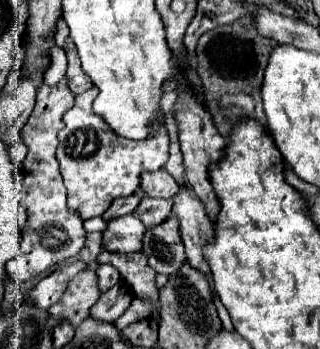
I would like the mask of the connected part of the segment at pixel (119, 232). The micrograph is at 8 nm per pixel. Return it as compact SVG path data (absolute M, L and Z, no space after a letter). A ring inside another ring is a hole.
M134 214L122 216L120 220L112 220L112 224L106 226L102 232L102 246L108 252L118 254L132 254L142 250L142 238L144 238L146 226L140 218Z

